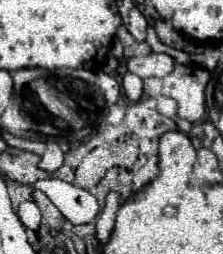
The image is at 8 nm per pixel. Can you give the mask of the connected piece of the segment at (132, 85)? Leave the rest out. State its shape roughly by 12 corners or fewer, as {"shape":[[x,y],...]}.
{"shape":[[126,72],[122,88],[130,100],[142,96],[142,78]]}

